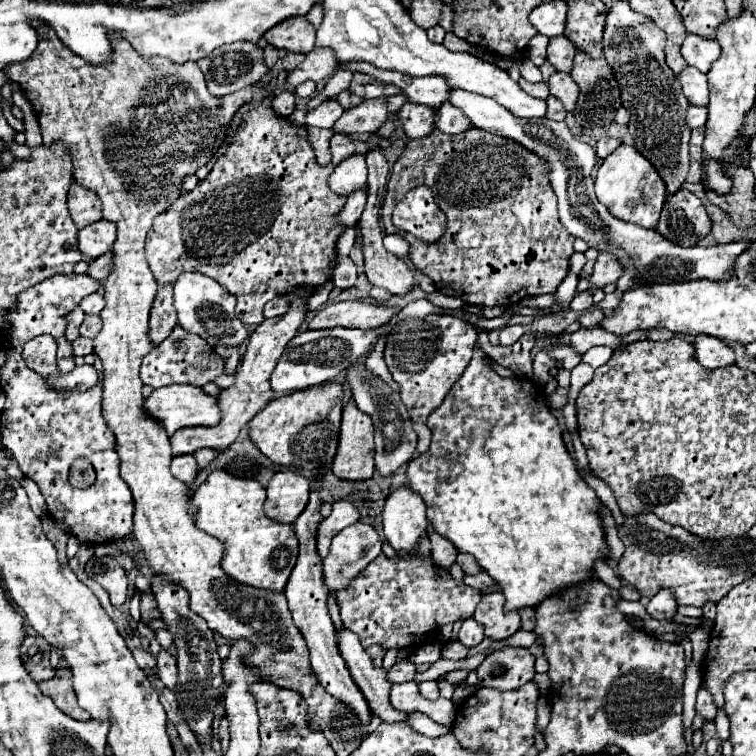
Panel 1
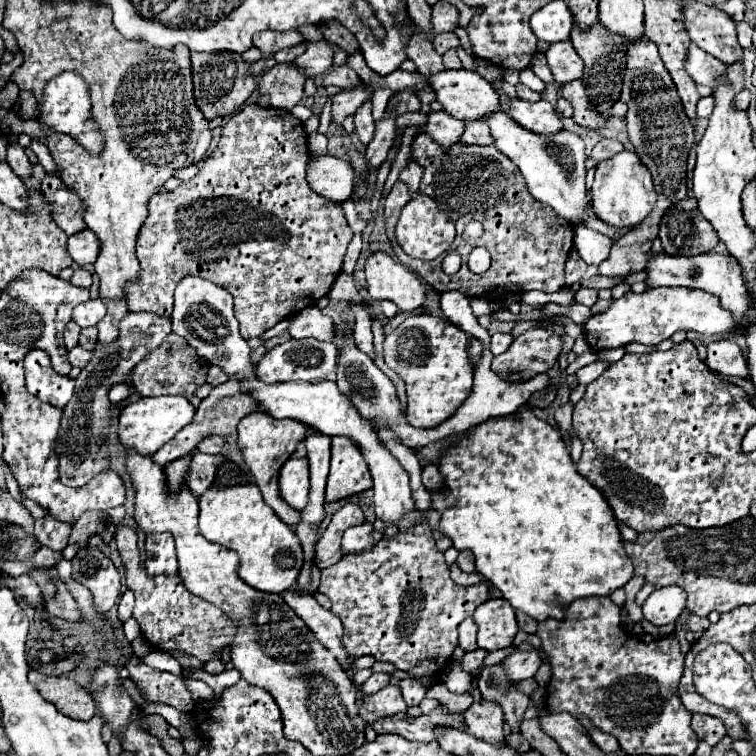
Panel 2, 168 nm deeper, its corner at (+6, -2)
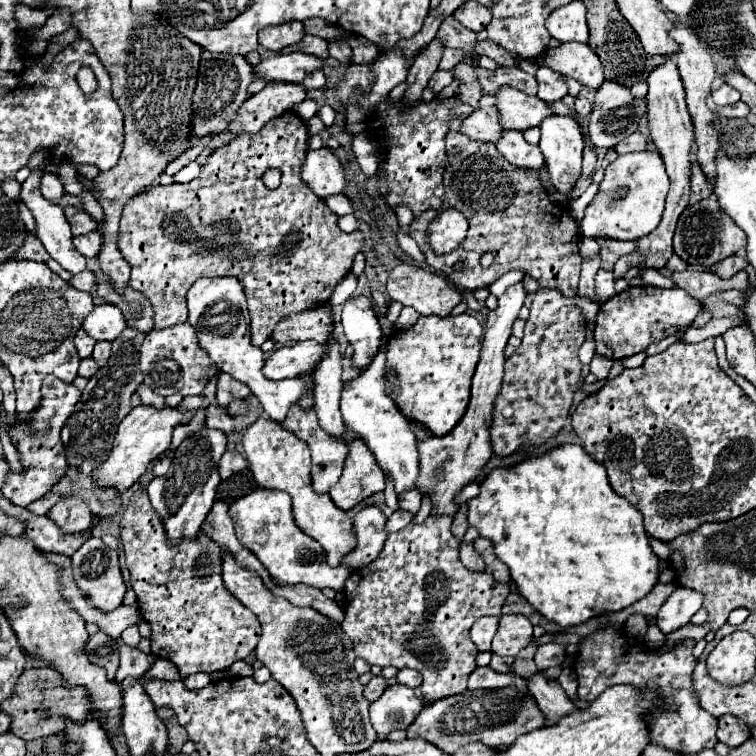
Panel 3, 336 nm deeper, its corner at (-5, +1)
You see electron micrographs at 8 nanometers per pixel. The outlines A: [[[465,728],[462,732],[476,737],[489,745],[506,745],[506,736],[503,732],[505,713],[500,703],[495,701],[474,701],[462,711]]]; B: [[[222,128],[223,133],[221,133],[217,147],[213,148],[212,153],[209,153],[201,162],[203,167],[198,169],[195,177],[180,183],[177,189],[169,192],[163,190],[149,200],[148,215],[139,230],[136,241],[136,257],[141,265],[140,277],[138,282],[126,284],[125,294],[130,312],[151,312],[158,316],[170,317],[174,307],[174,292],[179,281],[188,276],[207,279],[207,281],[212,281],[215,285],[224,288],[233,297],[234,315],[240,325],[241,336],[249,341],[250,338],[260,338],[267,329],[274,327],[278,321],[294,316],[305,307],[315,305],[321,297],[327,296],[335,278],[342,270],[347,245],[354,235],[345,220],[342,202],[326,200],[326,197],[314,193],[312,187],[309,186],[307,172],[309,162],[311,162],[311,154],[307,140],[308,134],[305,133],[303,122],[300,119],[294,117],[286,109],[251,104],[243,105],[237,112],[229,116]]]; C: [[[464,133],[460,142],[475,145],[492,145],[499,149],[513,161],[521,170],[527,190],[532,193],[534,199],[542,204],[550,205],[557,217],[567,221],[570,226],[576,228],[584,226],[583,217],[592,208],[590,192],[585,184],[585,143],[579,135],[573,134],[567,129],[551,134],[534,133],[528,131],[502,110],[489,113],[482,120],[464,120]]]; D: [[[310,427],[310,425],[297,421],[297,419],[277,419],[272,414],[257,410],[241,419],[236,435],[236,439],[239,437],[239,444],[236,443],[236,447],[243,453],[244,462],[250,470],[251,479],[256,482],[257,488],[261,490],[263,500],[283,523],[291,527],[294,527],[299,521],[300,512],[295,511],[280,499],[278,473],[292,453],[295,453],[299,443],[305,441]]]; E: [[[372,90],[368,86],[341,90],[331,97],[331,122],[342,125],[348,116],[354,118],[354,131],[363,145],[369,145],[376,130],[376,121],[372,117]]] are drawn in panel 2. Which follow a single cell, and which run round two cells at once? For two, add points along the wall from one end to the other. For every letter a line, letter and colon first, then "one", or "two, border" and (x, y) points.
A: one
B: one
C: two, border (481, 120), (488, 126), (493, 143)
D: one
E: two, border (370, 97), (356, 109), (353, 116)

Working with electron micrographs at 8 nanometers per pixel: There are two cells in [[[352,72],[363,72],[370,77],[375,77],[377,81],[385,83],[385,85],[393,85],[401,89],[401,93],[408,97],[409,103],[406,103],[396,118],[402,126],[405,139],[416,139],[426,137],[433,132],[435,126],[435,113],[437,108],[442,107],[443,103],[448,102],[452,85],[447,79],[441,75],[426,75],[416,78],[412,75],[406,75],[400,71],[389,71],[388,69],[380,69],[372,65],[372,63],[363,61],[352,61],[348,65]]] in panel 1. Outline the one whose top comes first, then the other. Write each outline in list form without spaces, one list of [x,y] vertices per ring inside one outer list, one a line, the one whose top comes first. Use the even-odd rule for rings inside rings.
[[[352,61],[348,65],[352,72],[363,72],[385,85],[393,85],[401,89],[401,93],[408,97],[410,103],[418,103],[433,107],[442,107],[448,102],[452,85],[441,75],[426,75],[416,78],[400,71],[380,69],[372,63]]]
[[[406,103],[396,118],[402,126],[405,139],[426,137],[433,132],[436,109],[418,103]]]

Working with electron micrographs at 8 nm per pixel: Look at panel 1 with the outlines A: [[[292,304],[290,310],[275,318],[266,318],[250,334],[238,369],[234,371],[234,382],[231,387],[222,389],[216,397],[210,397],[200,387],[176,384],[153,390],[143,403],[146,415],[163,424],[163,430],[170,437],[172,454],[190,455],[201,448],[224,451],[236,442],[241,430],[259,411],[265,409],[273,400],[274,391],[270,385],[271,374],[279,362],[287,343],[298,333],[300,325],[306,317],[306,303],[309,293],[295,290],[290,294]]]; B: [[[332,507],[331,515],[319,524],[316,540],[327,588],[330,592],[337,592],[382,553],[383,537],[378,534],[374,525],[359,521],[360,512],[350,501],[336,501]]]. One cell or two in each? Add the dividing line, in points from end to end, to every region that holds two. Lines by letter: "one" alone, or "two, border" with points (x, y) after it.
A: two, border (216, 397), (215, 402), (220, 411), (217, 423), (212, 426), (183, 426), (170, 438)
B: two, border (358, 521), (356, 520), (345, 526), (331, 540), (329, 550), (322, 559)

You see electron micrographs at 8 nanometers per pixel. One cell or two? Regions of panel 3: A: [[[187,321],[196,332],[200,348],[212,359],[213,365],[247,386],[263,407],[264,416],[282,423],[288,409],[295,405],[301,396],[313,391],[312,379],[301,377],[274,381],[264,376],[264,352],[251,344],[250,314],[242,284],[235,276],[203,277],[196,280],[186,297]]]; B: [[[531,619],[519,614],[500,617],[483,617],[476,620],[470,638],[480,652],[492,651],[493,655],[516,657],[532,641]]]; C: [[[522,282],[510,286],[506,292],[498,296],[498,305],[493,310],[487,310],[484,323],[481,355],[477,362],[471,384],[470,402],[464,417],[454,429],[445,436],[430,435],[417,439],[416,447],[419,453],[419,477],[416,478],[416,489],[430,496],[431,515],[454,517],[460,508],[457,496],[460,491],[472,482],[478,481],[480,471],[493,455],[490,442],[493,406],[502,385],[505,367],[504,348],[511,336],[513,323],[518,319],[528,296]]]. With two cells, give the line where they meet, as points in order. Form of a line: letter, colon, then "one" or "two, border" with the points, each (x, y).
A: one
B: two, border (500, 617), (497, 629), (491, 639), (491, 649)
C: one

